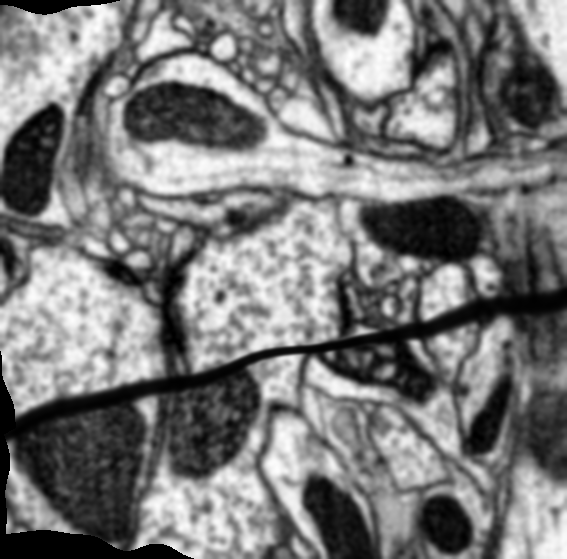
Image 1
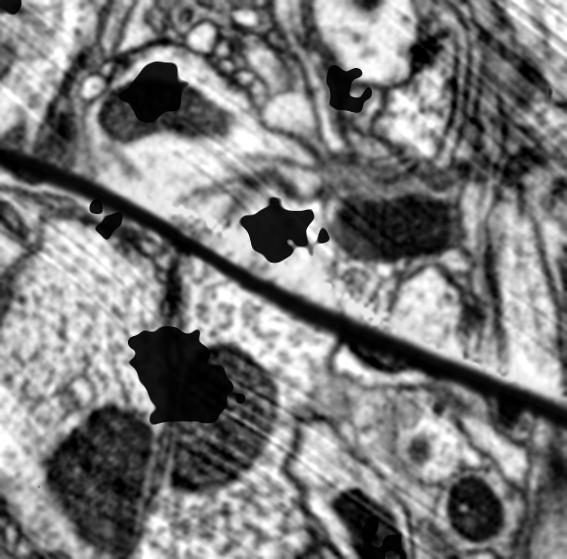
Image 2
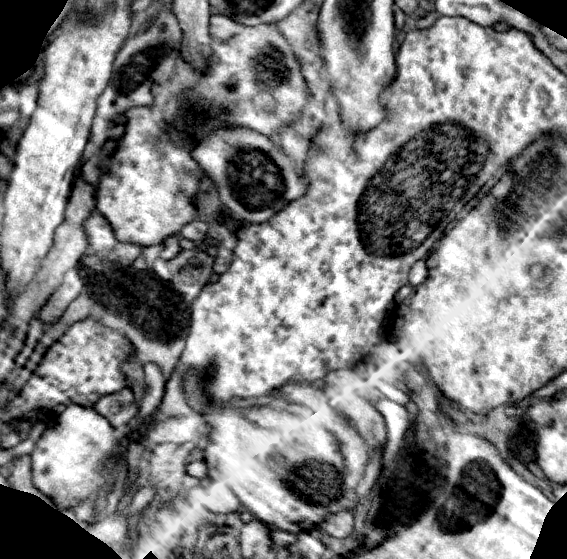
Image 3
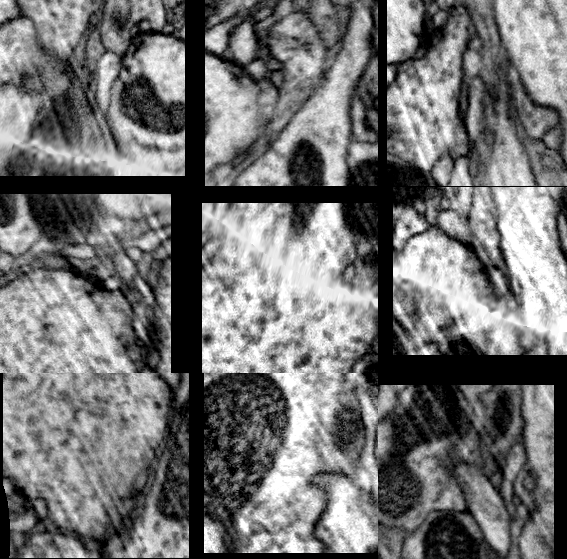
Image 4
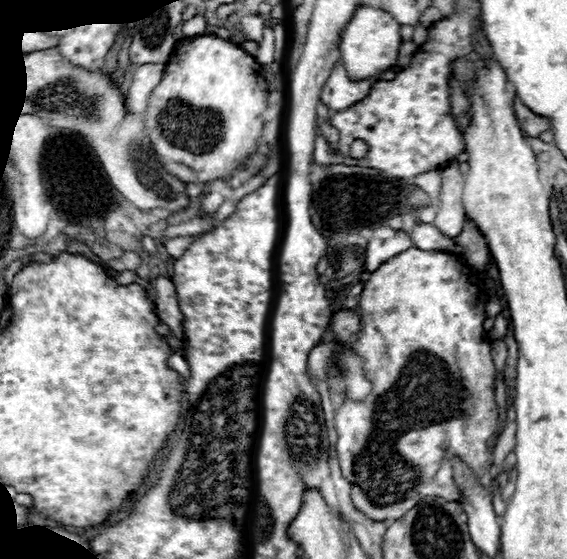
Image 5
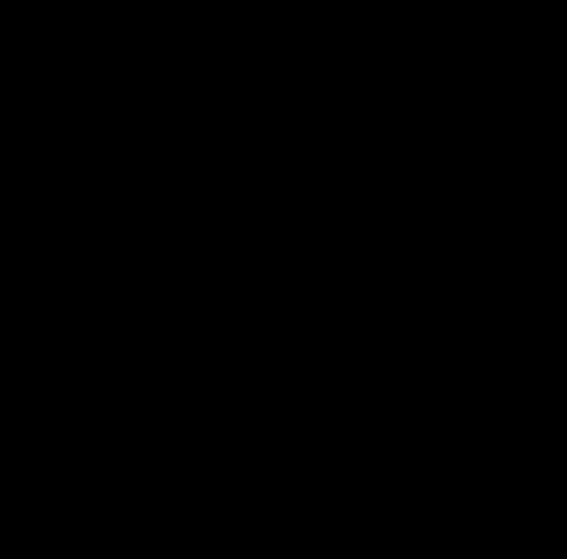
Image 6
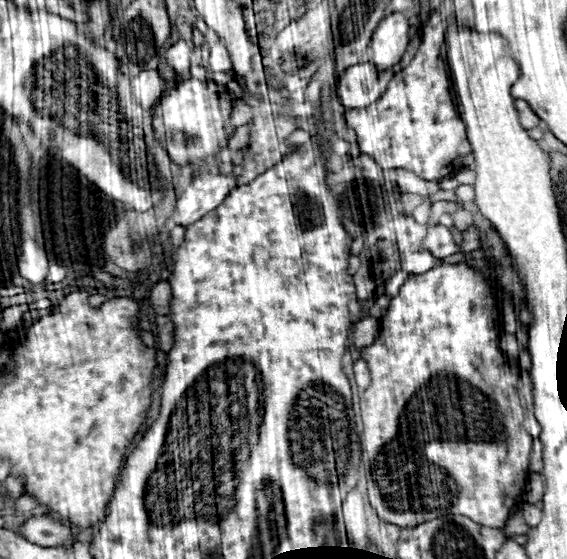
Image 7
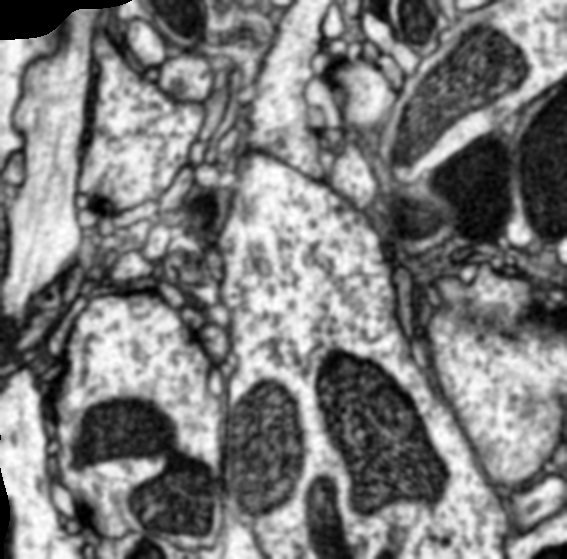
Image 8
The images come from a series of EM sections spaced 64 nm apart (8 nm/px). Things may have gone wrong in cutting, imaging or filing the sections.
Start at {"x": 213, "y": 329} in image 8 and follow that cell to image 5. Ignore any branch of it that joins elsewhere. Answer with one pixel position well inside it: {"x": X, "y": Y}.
{"x": 346, "y": 324}

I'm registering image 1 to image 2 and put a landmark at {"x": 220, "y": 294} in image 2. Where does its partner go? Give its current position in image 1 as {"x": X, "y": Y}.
{"x": 219, "y": 317}

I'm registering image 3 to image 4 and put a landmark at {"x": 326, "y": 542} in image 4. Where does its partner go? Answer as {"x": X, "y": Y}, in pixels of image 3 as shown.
{"x": 391, "y": 51}

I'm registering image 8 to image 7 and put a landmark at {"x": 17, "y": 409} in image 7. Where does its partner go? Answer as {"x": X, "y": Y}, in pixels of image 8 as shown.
{"x": 561, "y": 362}

